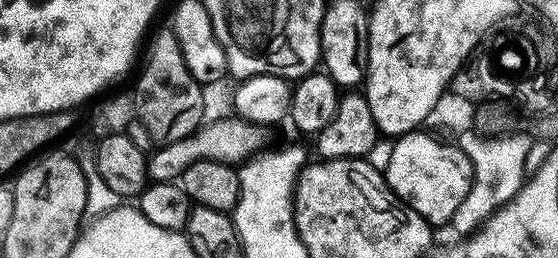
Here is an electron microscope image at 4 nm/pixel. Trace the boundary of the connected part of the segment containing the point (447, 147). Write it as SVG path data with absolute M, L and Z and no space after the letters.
M418 130L392 141L389 161L383 164L383 175L389 189L408 208L414 208L430 226L448 225L459 204L467 198L473 184L473 166L456 143L444 144L428 131Z

